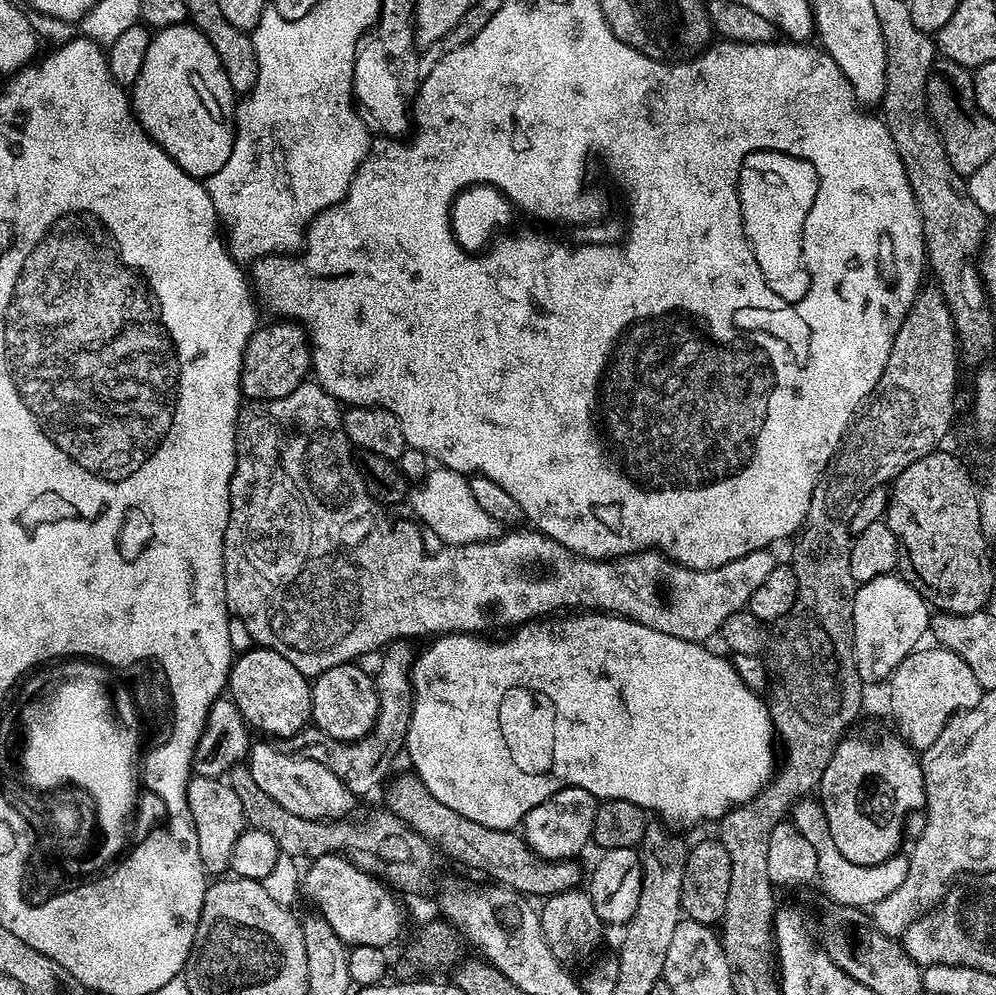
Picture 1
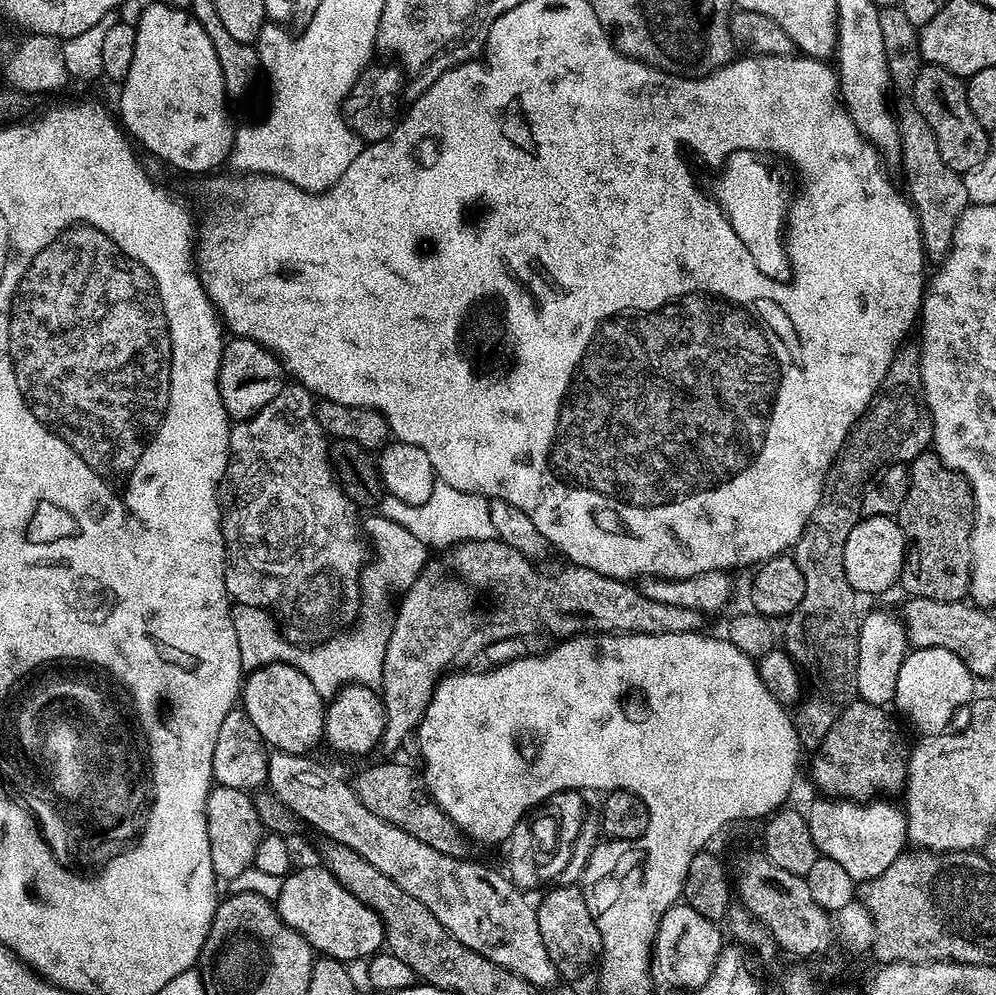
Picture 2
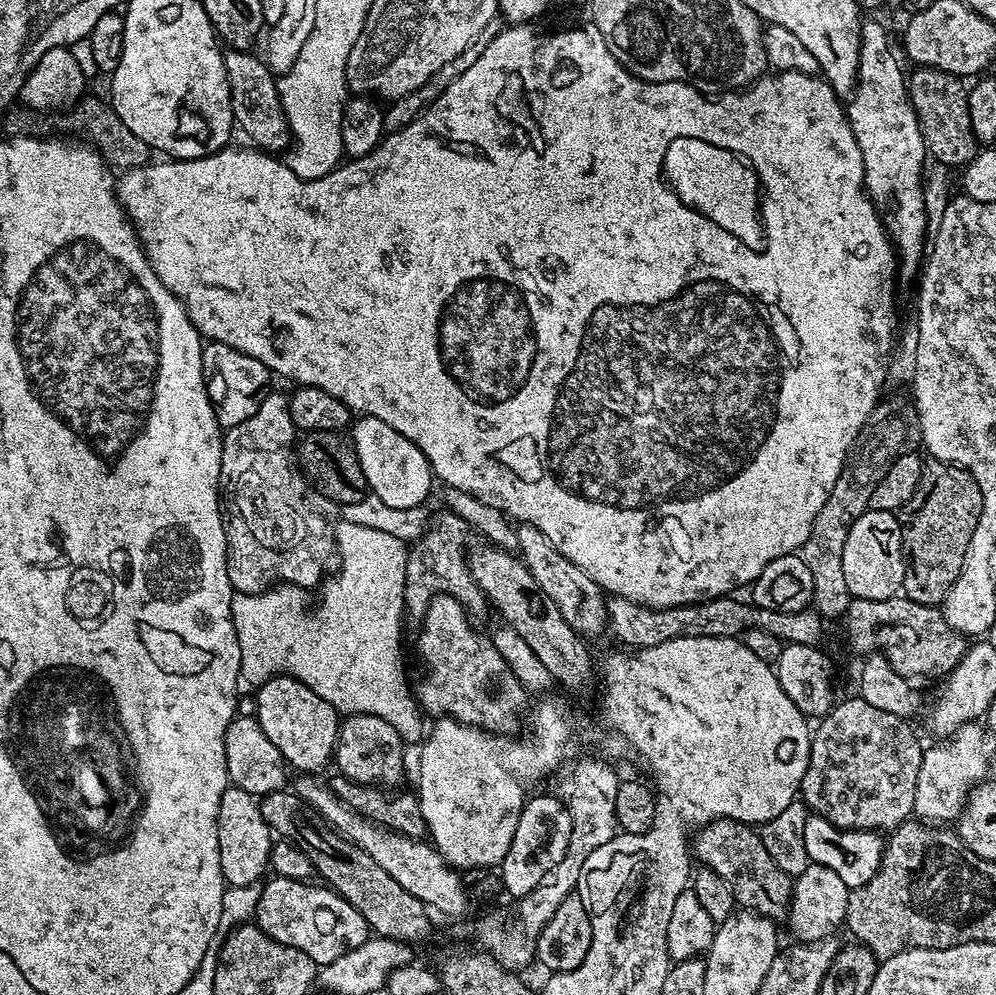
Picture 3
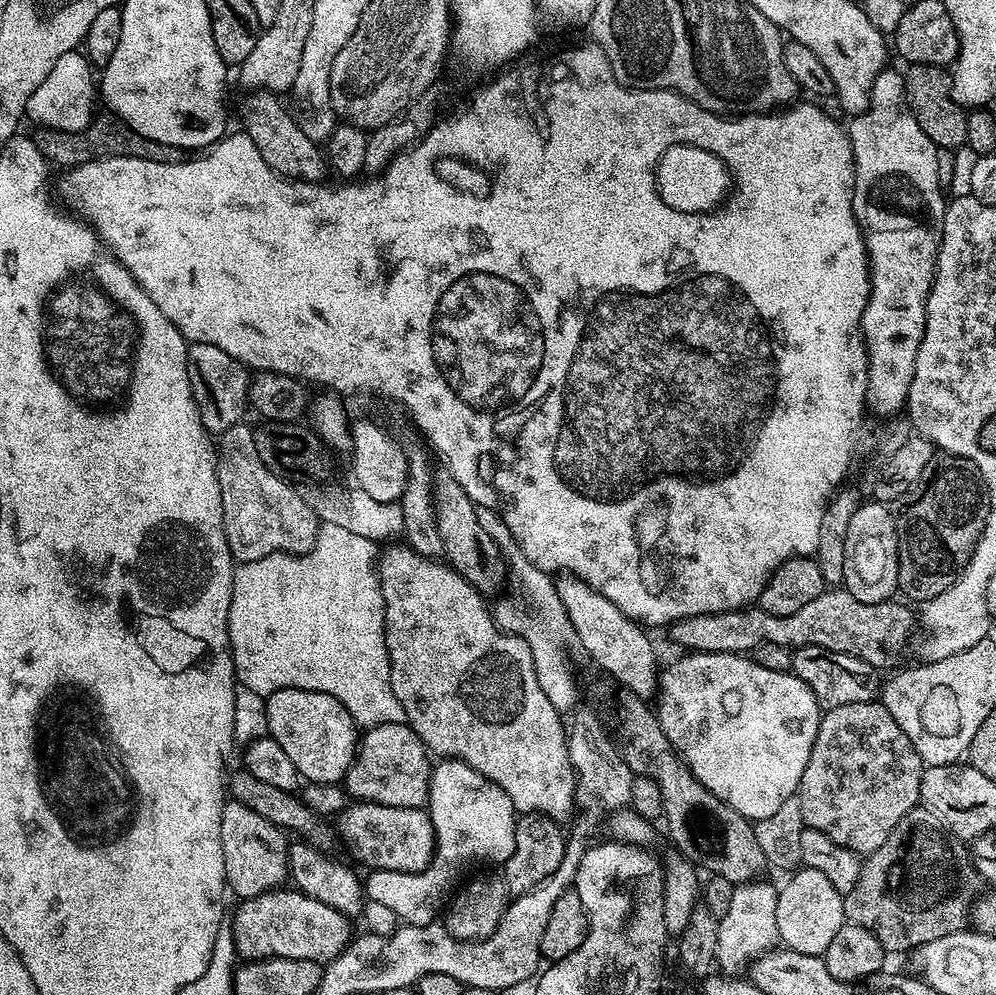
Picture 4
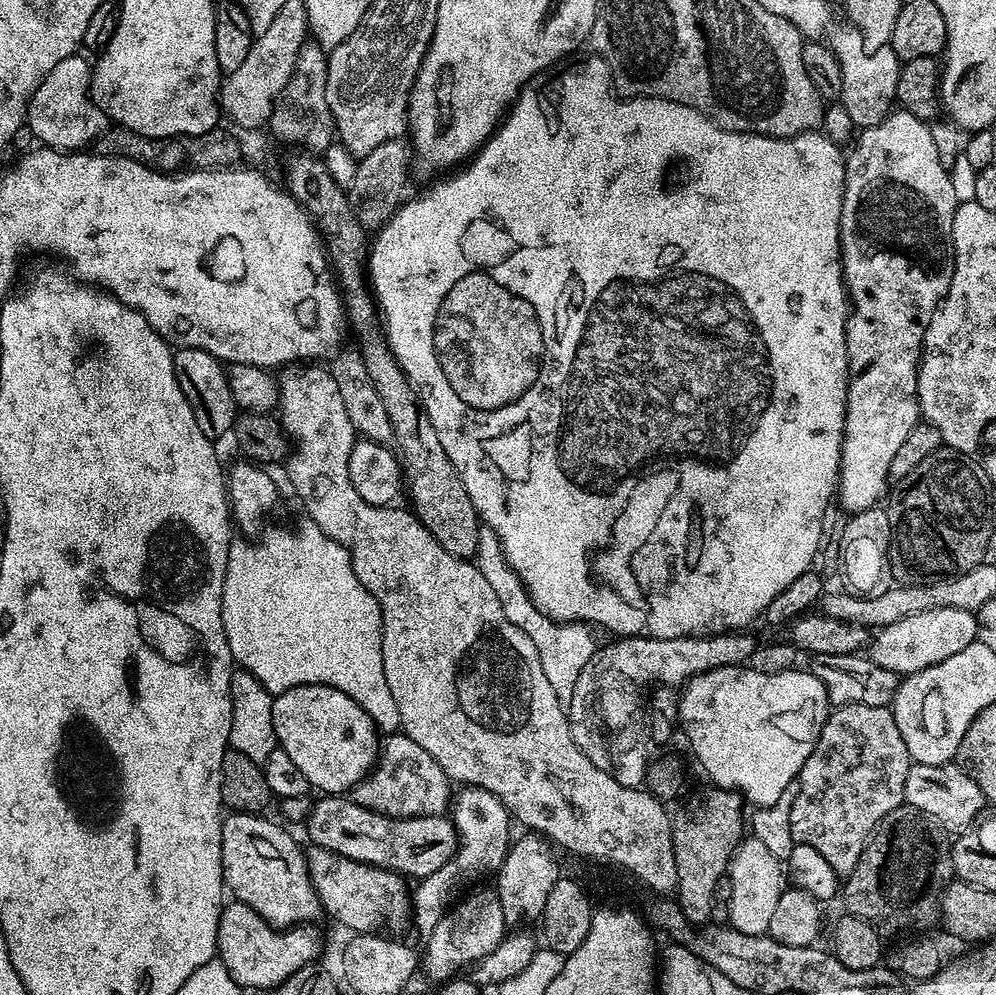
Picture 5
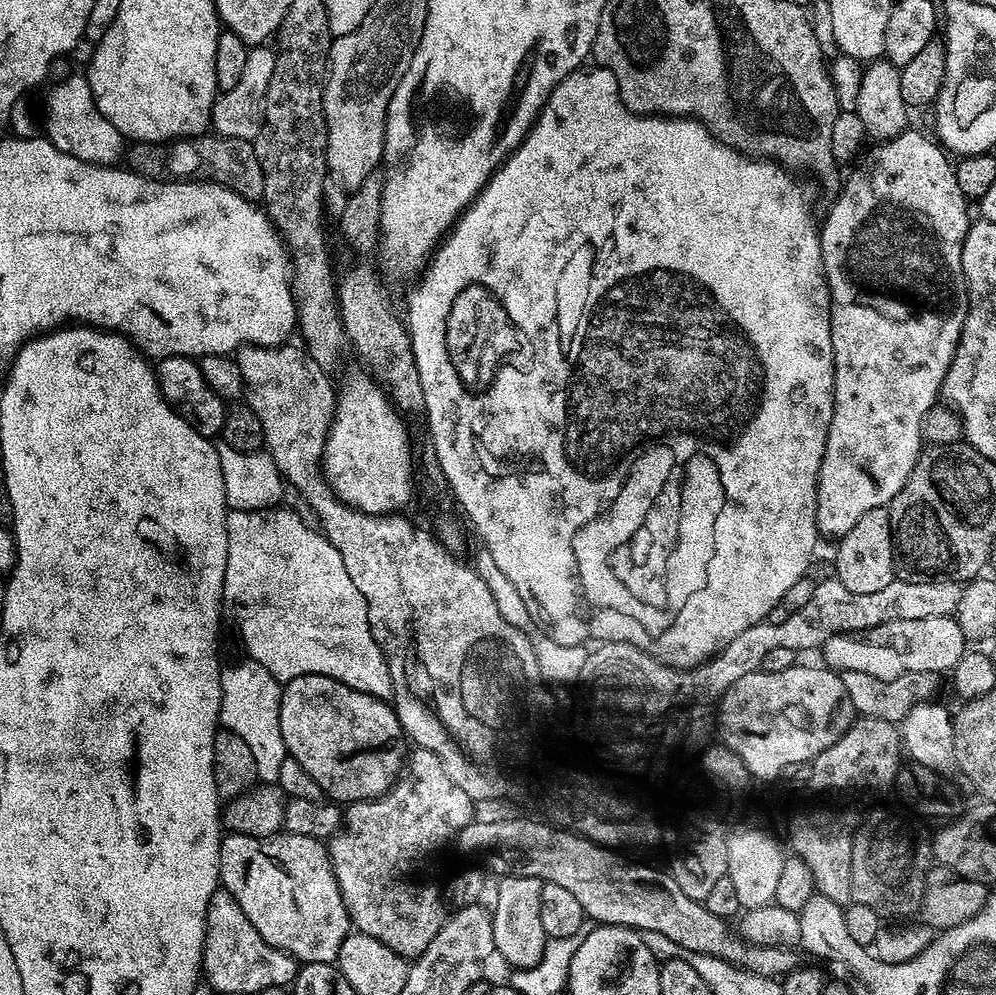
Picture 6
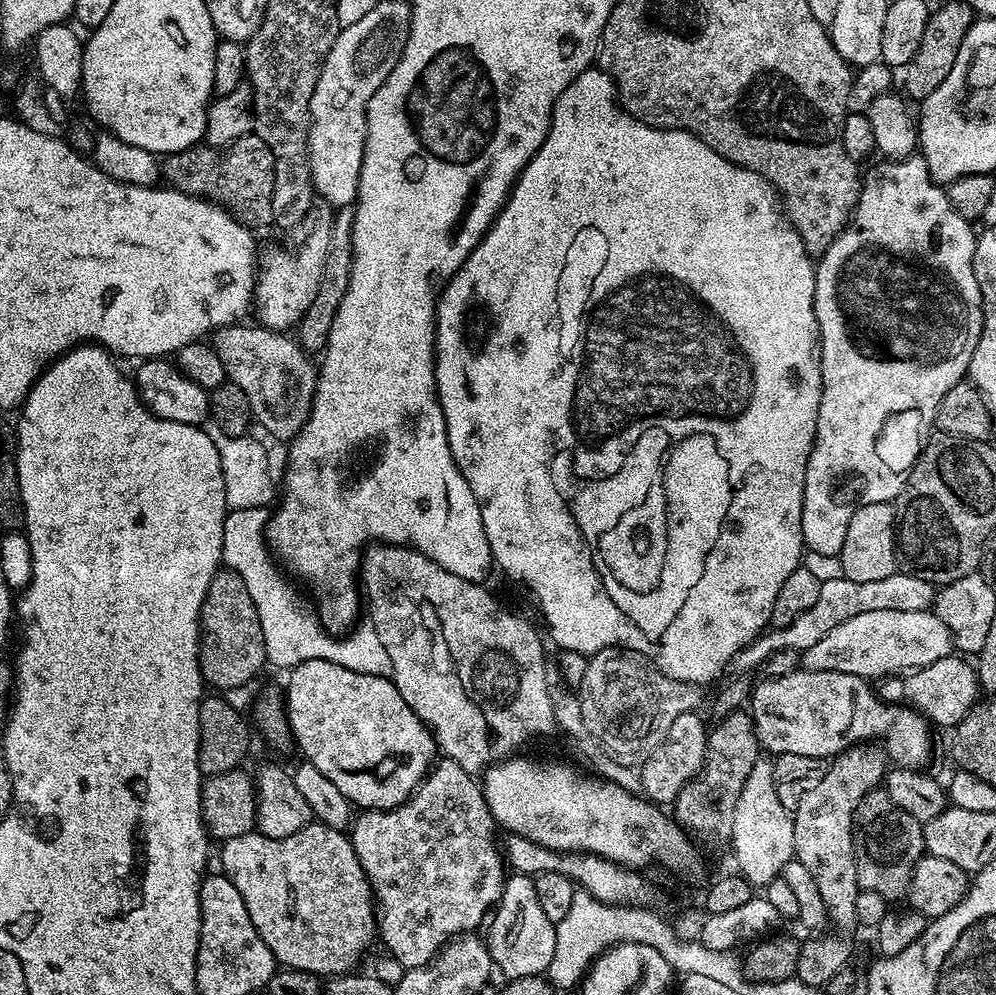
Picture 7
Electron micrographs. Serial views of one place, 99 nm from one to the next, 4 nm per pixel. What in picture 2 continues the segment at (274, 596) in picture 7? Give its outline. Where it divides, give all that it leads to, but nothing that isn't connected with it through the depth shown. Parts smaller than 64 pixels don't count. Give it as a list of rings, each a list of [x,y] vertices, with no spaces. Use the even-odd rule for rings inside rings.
[[[373,516],[363,521],[362,532],[369,541],[376,543],[376,561],[365,563],[364,572],[360,575],[360,595],[362,611],[358,621],[347,630],[341,630],[327,640],[308,646],[292,644],[284,635],[273,613],[267,608],[255,608],[245,604],[236,604],[232,608],[234,634],[238,634],[238,654],[246,670],[261,668],[267,664],[292,664],[306,678],[310,678],[314,690],[325,698],[335,696],[336,691],[348,684],[361,684],[367,688],[379,689],[382,682],[382,662],[386,658],[386,642],[390,638],[391,623],[380,613],[384,604],[384,595],[391,588],[407,589],[409,584],[420,576],[429,563],[430,549],[422,543],[406,526],[381,516]]]

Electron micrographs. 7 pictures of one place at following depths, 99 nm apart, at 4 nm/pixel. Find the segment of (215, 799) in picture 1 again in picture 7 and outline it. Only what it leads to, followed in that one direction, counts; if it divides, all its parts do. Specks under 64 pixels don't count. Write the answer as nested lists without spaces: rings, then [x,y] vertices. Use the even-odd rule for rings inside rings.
[[[313,822],[298,830],[298,834],[290,834],[290,838],[270,838],[263,836],[258,830],[253,830],[238,838],[223,841],[221,848],[224,848],[220,852],[220,864],[224,867],[221,868],[223,875],[228,876],[230,882],[234,882],[234,886],[238,886],[238,894],[242,894],[242,902],[246,902],[246,914],[250,914],[250,922],[254,922],[262,942],[270,946],[277,965],[294,972],[312,972],[321,978],[335,978],[351,973],[355,969],[352,967],[363,958],[364,951],[371,946],[372,939],[374,941],[377,939],[378,912],[374,907],[374,889],[372,883],[368,881],[367,874],[362,870],[362,862],[354,850],[351,839],[341,829]]]

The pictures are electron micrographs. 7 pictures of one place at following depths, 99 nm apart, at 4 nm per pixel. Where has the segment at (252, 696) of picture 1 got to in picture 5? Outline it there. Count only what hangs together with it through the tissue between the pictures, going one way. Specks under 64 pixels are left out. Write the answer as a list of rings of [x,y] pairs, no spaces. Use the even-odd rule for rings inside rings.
[[[307,684],[291,688],[273,699],[273,724],[277,745],[286,750],[286,754],[294,761],[294,766],[302,769],[302,775],[313,789],[320,794],[344,794],[357,784],[360,779],[372,770],[376,757],[380,754],[381,737],[376,724],[350,698],[350,694],[342,694],[342,690],[334,690],[321,684]]]

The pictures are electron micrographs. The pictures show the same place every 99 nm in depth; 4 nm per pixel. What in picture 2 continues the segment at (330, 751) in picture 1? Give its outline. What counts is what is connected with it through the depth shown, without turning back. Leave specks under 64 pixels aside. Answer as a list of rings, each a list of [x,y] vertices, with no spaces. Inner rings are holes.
[[[473,538],[471,540],[461,540],[447,553],[448,568],[456,576],[444,576],[444,572],[435,562],[429,563],[420,576],[409,584],[404,596],[400,600],[400,609],[396,612],[396,617],[391,617],[390,638],[386,642],[386,658],[382,662],[382,682],[379,691],[382,693],[384,702],[384,713],[386,714],[386,726],[384,733],[380,739],[379,751],[396,752],[408,740],[408,735],[415,733],[420,727],[422,718],[426,714],[426,706],[430,706],[430,698],[436,689],[436,682],[441,676],[445,675],[449,670],[455,669],[457,666],[468,666],[472,659],[483,657],[484,649],[489,648],[494,642],[502,642],[502,638],[510,638],[511,636],[519,636],[528,638],[531,632],[549,632],[555,638],[567,638],[569,636],[583,636],[585,634],[611,634],[614,632],[633,632],[634,634],[682,634],[683,632],[698,632],[705,626],[705,613],[698,610],[686,610],[686,606],[666,606],[666,602],[654,602],[654,598],[646,598],[640,592],[639,587],[635,583],[627,580],[619,580],[618,578],[610,578],[606,574],[598,574],[598,570],[590,570],[586,566],[578,566],[571,562],[564,562],[561,568],[539,568],[541,566],[535,559],[522,554],[521,550],[516,550],[514,546],[508,545],[499,538]],[[468,584],[473,584],[476,588],[497,588],[505,601],[498,605],[497,608],[476,608],[476,596],[472,593],[472,588]]]

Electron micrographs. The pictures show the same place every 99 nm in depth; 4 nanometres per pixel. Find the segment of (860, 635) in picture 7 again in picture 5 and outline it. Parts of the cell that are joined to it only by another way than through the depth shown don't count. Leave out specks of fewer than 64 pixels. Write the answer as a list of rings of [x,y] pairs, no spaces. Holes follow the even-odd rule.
[[[935,608],[922,614],[910,614],[902,622],[879,629],[871,637],[866,648],[866,655],[878,666],[897,674],[907,674],[926,670],[958,650],[966,650],[978,639],[978,620],[973,613],[961,608]]]

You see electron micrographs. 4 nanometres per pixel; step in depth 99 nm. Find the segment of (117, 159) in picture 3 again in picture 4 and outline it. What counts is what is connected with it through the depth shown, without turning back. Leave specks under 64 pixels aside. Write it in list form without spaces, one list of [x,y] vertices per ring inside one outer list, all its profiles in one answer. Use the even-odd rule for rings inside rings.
[[[107,110],[93,115],[92,121],[77,132],[63,132],[62,130],[41,127],[37,127],[35,131],[34,139],[38,150],[44,155],[44,159],[52,166],[61,164],[61,169],[64,170],[74,168],[78,164],[85,164],[102,156],[147,158],[163,164],[179,164],[186,156],[183,148],[166,146],[165,144],[142,138],[142,134],[138,134],[138,130],[130,130],[130,126],[126,126],[126,122],[122,122],[122,118],[118,118],[113,112]]]

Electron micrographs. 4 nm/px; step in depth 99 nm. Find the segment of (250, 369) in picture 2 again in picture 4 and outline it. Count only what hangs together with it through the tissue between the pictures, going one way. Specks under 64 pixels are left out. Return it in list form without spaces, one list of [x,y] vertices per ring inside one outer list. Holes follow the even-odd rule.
[[[189,343],[188,369],[190,370],[190,386],[200,411],[202,422],[209,433],[219,434],[230,430],[230,426],[241,423],[245,419],[244,407],[249,407],[248,386],[249,369],[242,362],[230,358],[226,350],[209,344]]]

